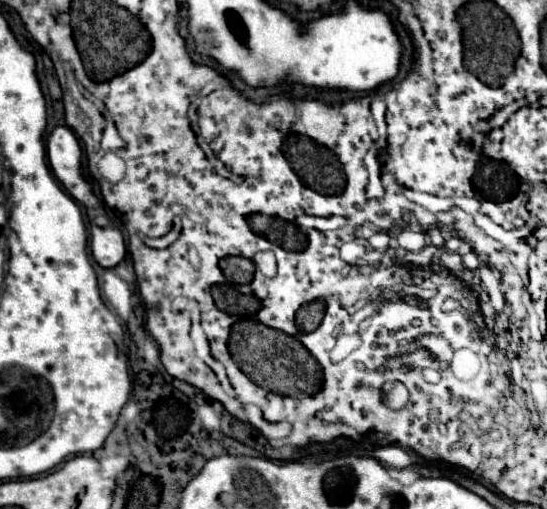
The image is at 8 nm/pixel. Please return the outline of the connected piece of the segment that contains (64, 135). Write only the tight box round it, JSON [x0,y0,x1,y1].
[47,126,101,206]

